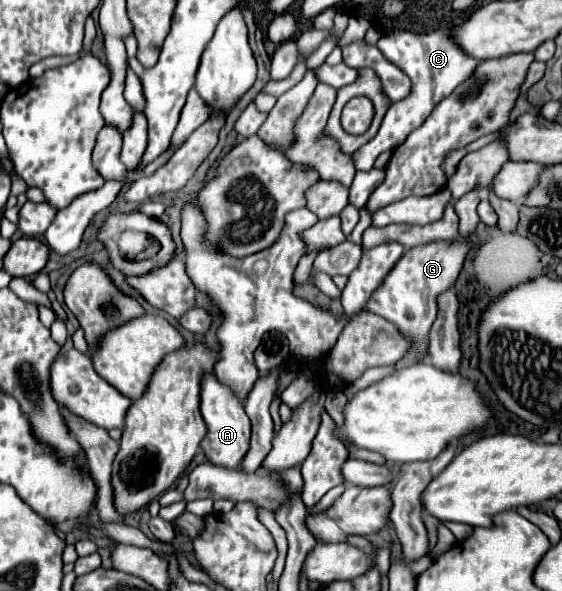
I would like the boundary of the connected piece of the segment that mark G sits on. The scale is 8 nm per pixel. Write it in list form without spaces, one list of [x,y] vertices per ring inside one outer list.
[[[433,242],[431,246],[417,246],[417,250],[407,250],[403,254],[403,258],[399,260],[399,264],[395,264],[391,274],[385,278],[383,286],[379,286],[379,290],[371,296],[367,310],[393,322],[397,326],[397,330],[411,342],[411,350],[395,366],[367,370],[359,380],[355,380],[351,386],[347,386],[347,390],[345,390],[347,400],[351,400],[359,390],[365,390],[371,384],[383,380],[385,376],[391,376],[413,364],[419,364],[429,356],[429,330],[431,330],[431,326],[435,322],[435,314],[437,314],[435,298],[437,298],[437,294],[447,290],[457,280],[469,246],[471,246],[469,242],[459,242],[459,244]]]

